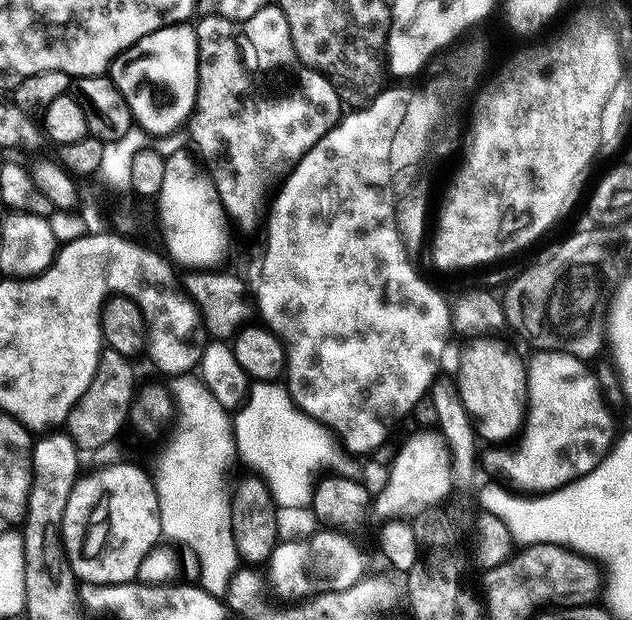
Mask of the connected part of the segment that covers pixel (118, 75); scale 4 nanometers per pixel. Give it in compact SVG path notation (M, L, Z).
M193 23L156 30L110 63L108 75L128 102L133 123L153 137L177 132L189 121L198 89L198 34Z

